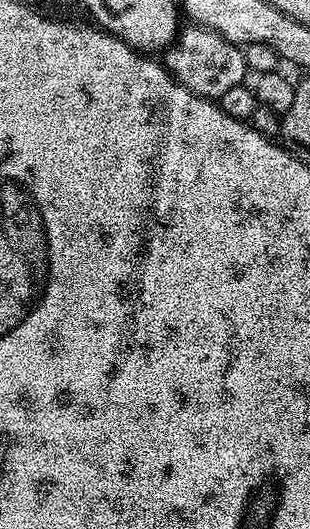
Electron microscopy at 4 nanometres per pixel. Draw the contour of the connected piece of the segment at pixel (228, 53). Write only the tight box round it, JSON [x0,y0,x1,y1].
[161,26,249,101]

